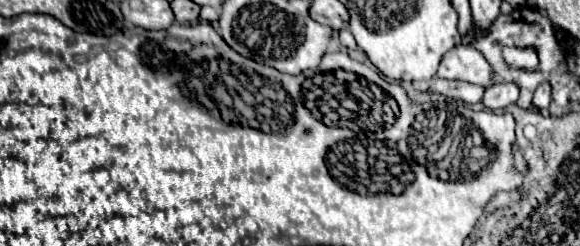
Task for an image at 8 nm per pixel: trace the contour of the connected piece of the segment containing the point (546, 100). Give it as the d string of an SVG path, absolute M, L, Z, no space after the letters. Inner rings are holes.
M543 83L537 87L537 91L533 95L533 107L545 113L549 103L551 103L551 87L549 87L549 83Z

